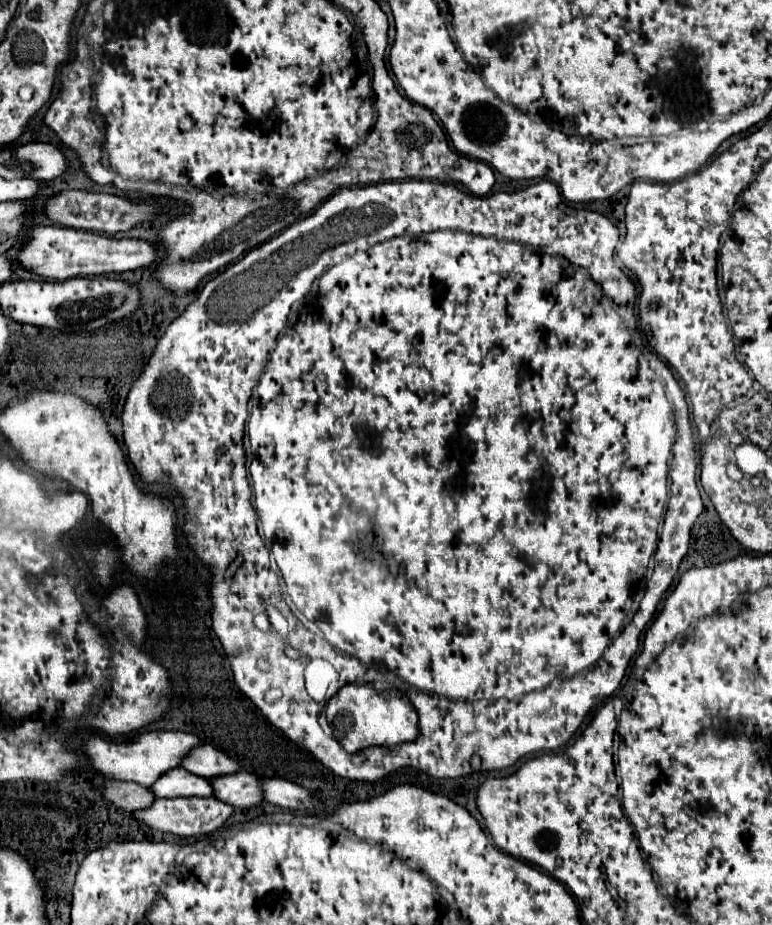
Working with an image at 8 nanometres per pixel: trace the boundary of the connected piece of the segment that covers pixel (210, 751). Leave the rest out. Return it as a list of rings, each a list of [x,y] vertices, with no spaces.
[[[211,744],[193,748],[181,766],[191,770],[193,774],[201,774],[205,778],[217,778],[221,774],[239,772],[239,762],[235,762],[229,754],[217,750]]]

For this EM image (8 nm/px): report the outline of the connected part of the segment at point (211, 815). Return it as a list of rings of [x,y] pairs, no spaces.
[[[169,798],[169,800],[155,800],[155,804],[147,810],[139,810],[137,820],[145,822],[147,826],[161,830],[161,832],[171,832],[177,836],[197,836],[197,834],[209,834],[217,828],[221,828],[231,816],[235,808],[229,806],[227,802],[219,802],[219,798]]]

